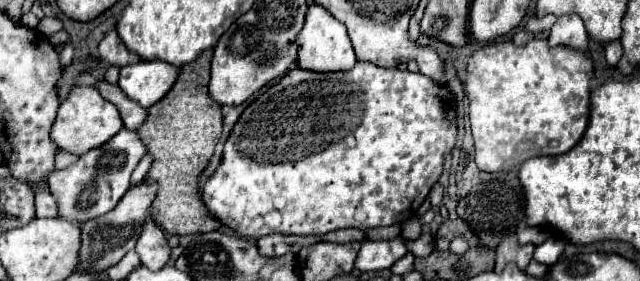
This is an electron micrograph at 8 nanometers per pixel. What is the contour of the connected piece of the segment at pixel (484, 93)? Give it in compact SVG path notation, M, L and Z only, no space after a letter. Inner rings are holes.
M535 38L525 46L513 42L493 42L475 50L467 62L463 92L469 100L469 122L475 138L475 162L479 170L501 172L523 164L531 156L557 156L571 150L589 124L589 84L593 78L593 60L567 46L547 46L547 40Z

